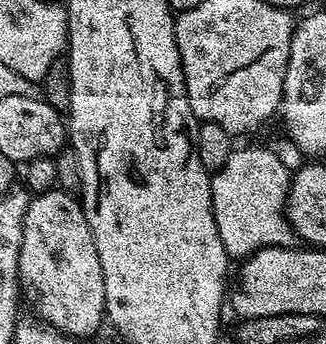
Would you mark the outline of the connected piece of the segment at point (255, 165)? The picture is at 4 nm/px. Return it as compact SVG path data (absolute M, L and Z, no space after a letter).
M237 147L226 158L226 162L211 177L212 205L214 206L214 222L218 222L218 238L222 238L222 246L229 257L247 258L263 248L291 248L294 244L294 233L288 221L288 181L290 168L276 152L268 148Z

